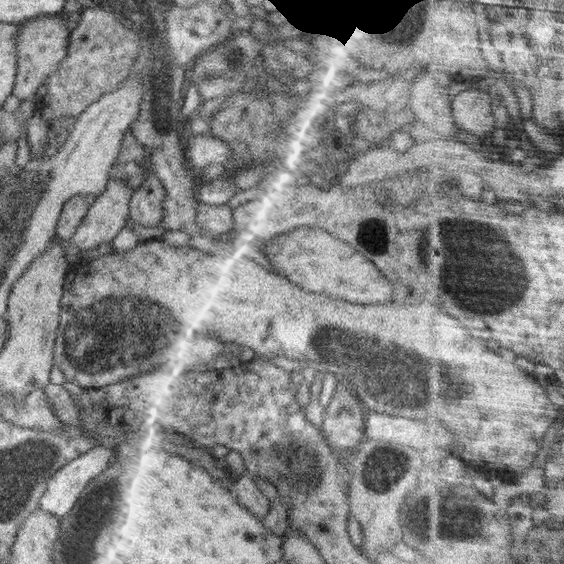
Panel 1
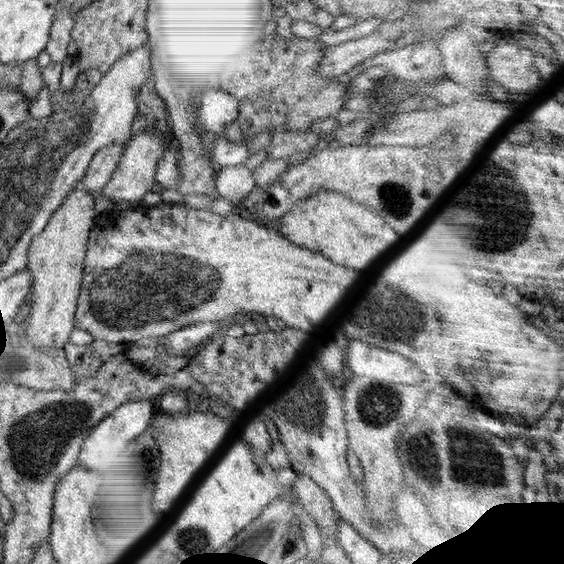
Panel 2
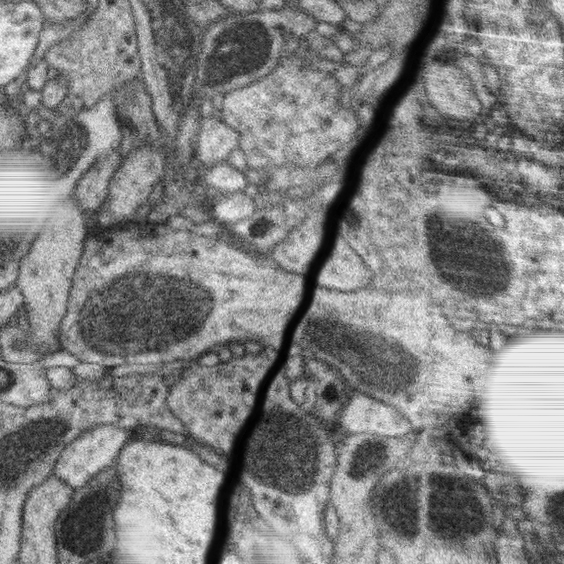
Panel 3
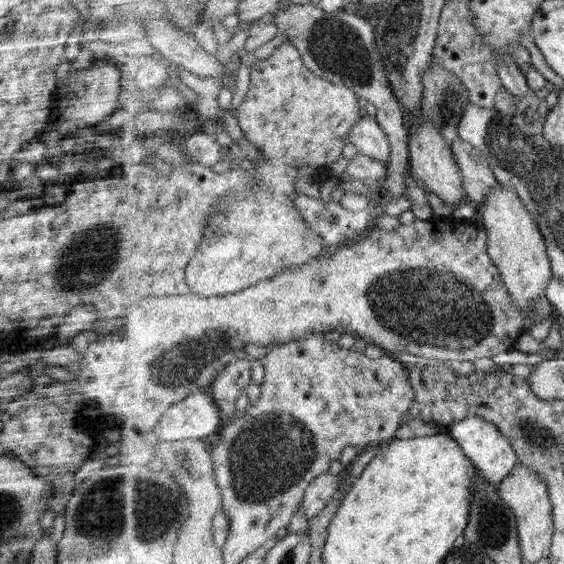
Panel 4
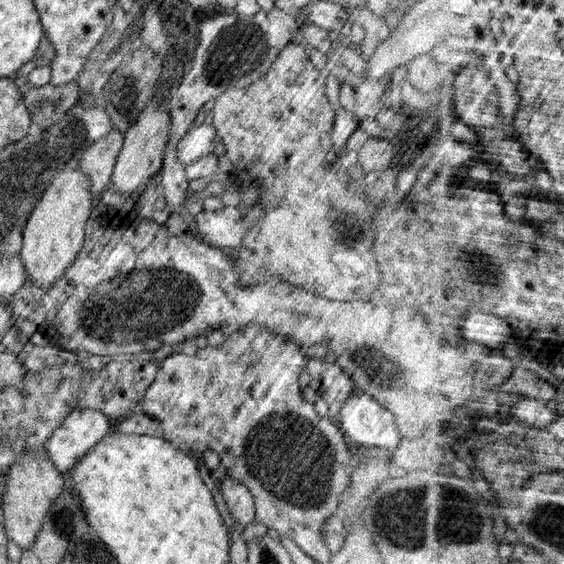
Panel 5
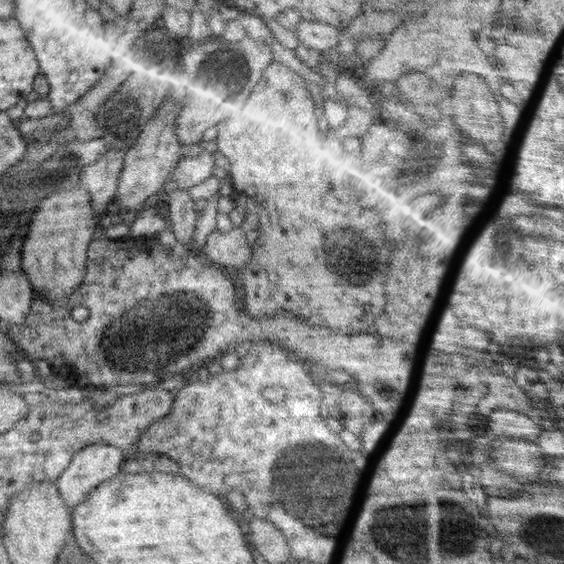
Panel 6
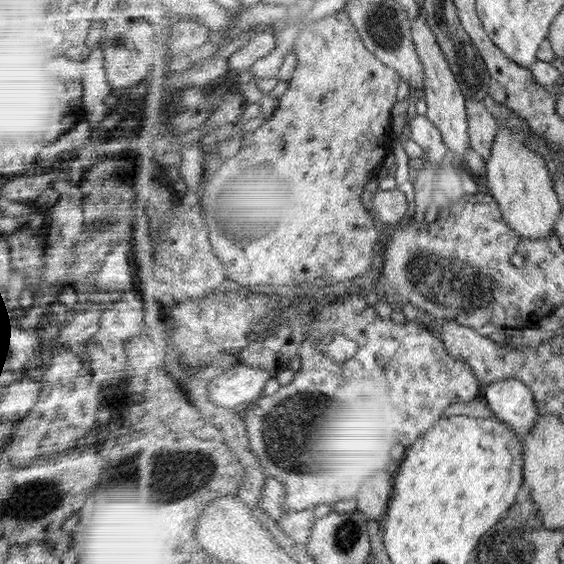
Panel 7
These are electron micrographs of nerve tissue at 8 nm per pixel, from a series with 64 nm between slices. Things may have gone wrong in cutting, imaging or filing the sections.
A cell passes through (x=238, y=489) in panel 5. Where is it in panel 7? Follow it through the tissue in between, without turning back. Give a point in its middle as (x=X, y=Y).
(x=374, y=497)

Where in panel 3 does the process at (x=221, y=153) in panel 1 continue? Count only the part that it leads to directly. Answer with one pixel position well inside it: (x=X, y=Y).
(x=216, y=141)

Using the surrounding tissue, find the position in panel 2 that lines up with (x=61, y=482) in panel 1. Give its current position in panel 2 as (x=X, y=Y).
(x=99, y=442)

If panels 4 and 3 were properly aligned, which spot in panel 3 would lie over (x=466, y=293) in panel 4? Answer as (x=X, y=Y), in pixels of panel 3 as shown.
(x=107, y=297)

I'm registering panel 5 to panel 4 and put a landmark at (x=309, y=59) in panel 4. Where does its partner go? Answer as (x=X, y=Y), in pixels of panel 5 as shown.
(x=267, y=61)

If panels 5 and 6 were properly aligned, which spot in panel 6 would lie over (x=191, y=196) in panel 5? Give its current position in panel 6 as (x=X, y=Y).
(x=204, y=214)

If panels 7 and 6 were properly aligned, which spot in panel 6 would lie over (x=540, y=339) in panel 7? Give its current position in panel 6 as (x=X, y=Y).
(x=67, y=400)

